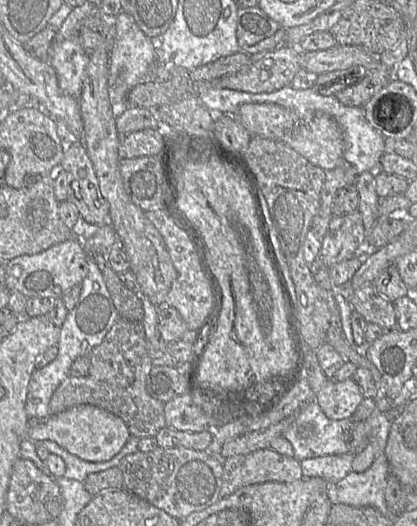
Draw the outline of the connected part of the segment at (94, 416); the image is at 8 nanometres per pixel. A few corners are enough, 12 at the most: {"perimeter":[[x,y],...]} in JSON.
{"perimeter":[[77,405],[28,428],[88,462],[115,457],[130,438],[125,422]]}

